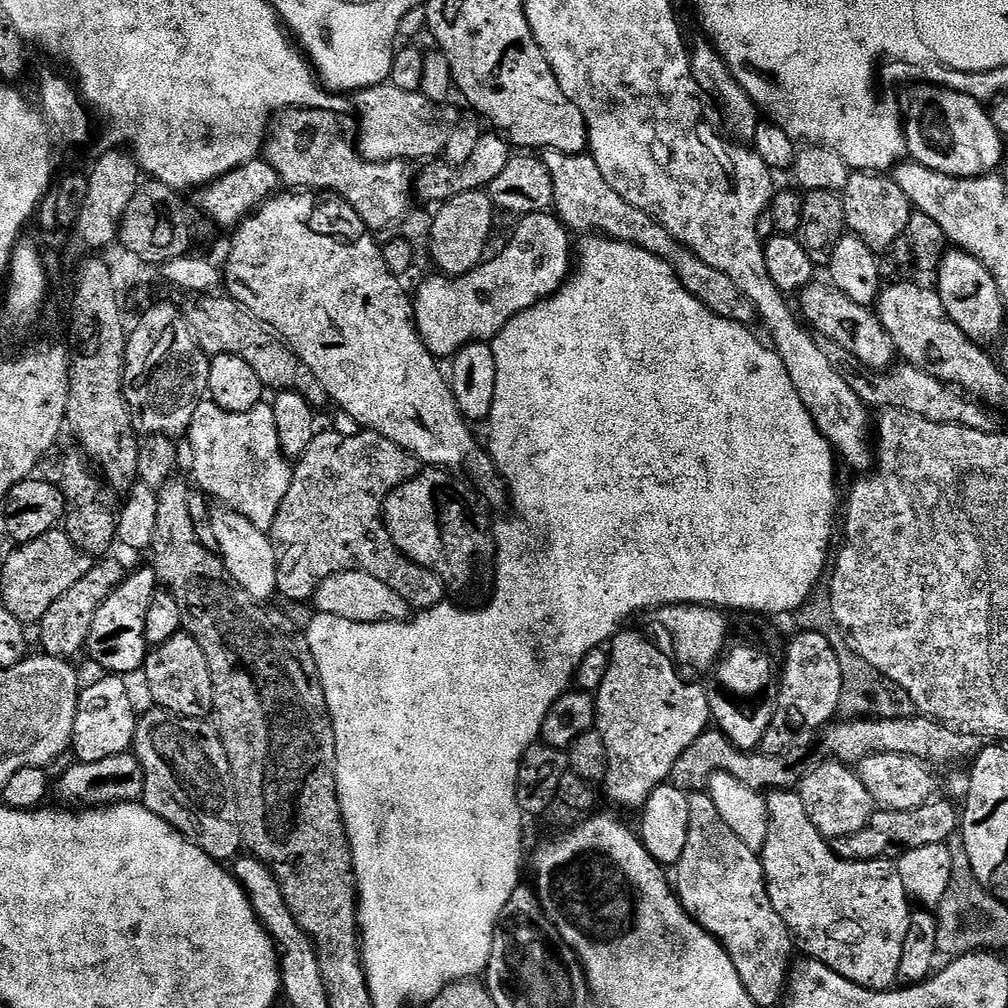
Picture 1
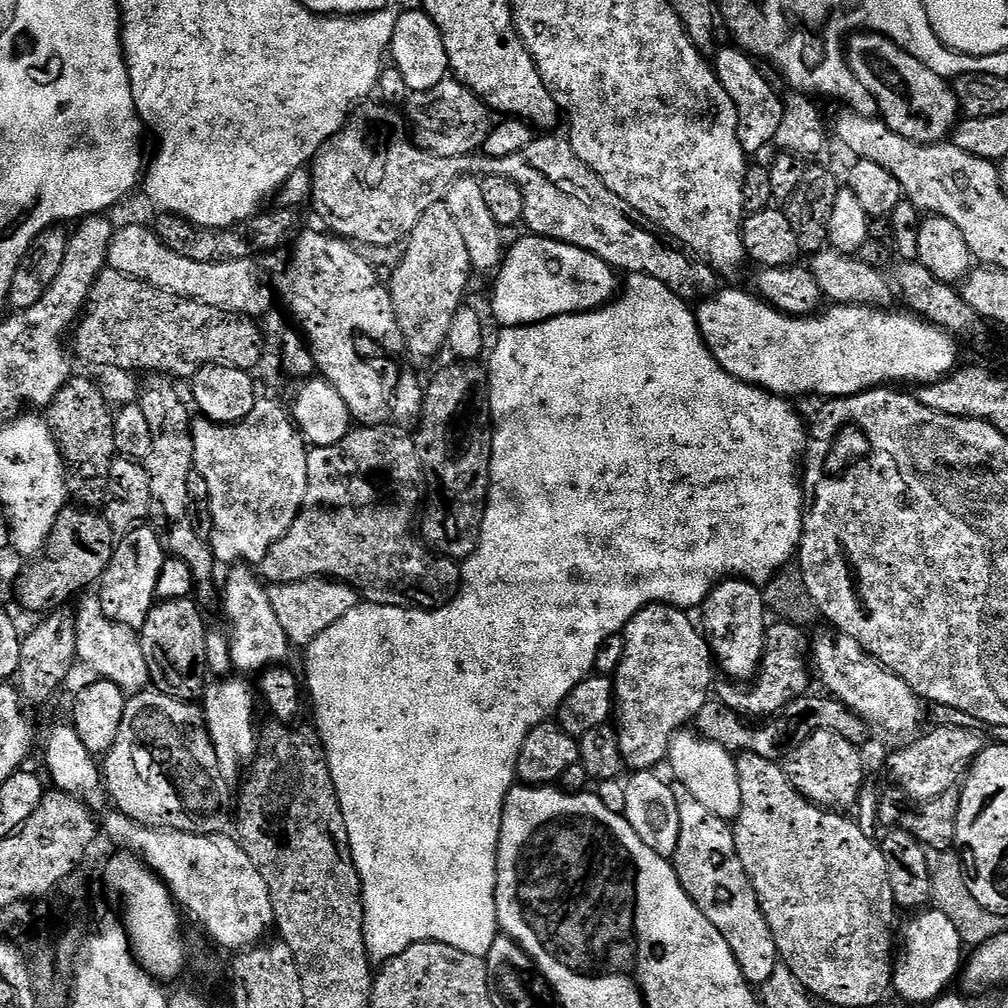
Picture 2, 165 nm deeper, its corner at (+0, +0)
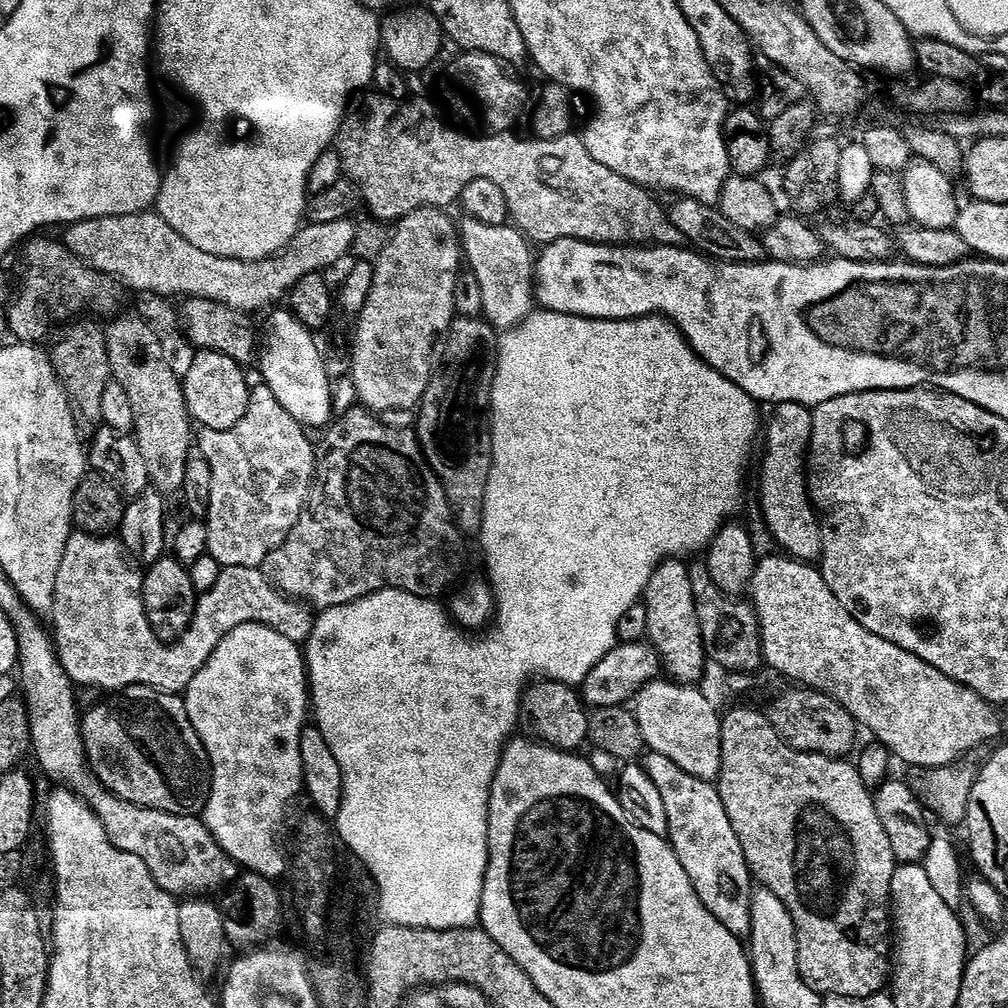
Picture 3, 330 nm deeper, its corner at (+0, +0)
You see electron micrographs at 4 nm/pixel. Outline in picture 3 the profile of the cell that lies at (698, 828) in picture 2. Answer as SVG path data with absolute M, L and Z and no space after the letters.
M649 751L643 757L642 767L650 780L662 794L666 816L669 819L667 841L671 844L682 870L690 878L702 906L730 930L730 934L741 938L751 933L750 902L754 891L752 872L742 854L738 834L730 826L726 806L722 806L720 789L711 780L694 778L686 774L678 762L670 762L666 754Z

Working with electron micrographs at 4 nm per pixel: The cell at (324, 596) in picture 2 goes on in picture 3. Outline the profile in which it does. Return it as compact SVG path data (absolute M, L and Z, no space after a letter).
M79 530L73 531L71 538L68 539L68 545L62 554L62 566L58 569L58 582L54 586L54 602L50 609L50 617L52 616L50 628L54 633L54 643L58 658L66 670L66 674L72 679L73 685L81 686L80 684L85 684L88 688L120 688L116 690L132 690L139 686L141 689L154 688L157 692L180 694L190 686L194 674L198 674L198 670L202 670L206 666L210 654L216 649L218 642L222 642L222 638L226 638L226 634L230 634L230 630L234 630L243 624L265 624L268 628L278 630L278 634L290 638L292 644L300 646L308 641L316 625L317 613L314 611L312 605L295 598L287 600L284 593L277 589L276 585L264 575L260 568L224 568L221 576L218 578L217 585L208 593L199 597L196 605L196 616L192 619L192 625L189 626L187 632L175 642L165 642L156 637L156 631L152 629L148 621L148 615L144 609L144 582L141 573L139 571L136 573L124 561L124 558L126 559L125 547L119 539L99 538L97 535L87 535Z

